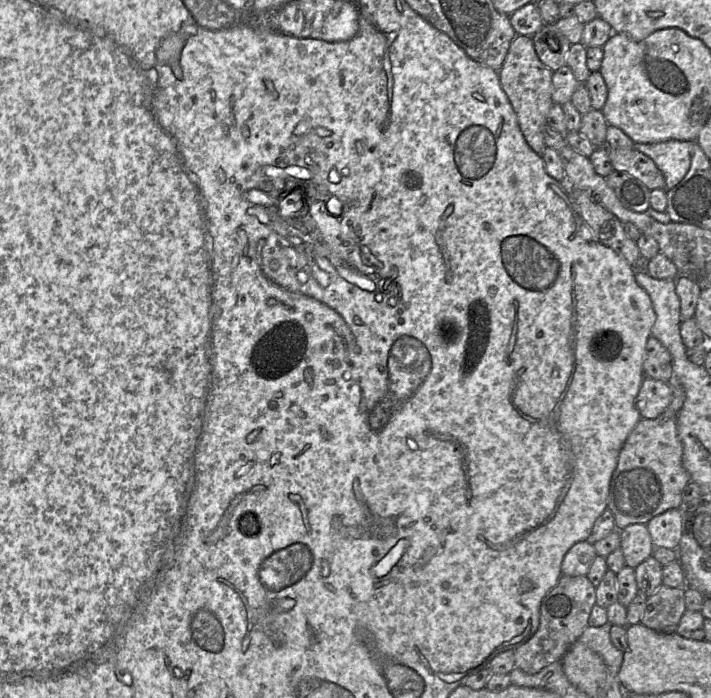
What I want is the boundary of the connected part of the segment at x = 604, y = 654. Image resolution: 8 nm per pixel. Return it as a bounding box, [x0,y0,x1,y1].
[577,622,623,674]

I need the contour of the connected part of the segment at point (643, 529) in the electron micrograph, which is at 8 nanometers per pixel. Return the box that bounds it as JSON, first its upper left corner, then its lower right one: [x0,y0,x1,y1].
[620,524,653,568]

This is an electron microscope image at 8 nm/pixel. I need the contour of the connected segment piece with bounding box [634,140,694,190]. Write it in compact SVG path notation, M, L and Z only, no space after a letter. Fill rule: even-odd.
M681 140L634 142L634 148L654 161L665 178L665 190L670 190L684 178L690 168L693 143Z

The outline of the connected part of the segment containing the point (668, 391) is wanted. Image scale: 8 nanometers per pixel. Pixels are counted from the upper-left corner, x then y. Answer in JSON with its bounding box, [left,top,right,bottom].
[636,377,673,419]

